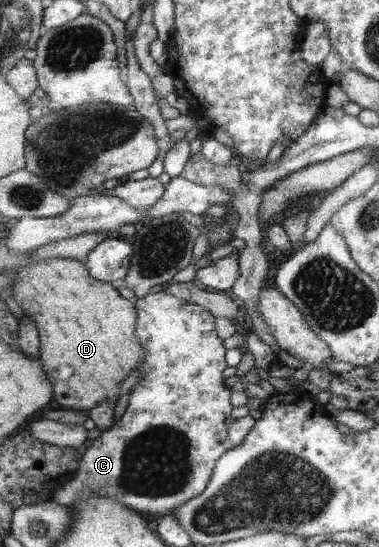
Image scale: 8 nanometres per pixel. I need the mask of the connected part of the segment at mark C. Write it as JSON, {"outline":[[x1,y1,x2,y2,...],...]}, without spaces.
{"outline":[[164,291,137,299,135,304,138,309,137,334,146,350,146,359,135,371,147,374,139,376,143,380,127,393,121,418,109,431,94,434,73,482,57,490,57,494,52,494,52,500,62,505,87,501,97,492,116,498,142,514,169,515,172,510,201,496,208,489,220,458,234,447,229,440,229,425,225,422,233,412,233,392,225,387,223,374,228,366,228,349,223,344,224,338,217,334,217,317,199,304]]}

